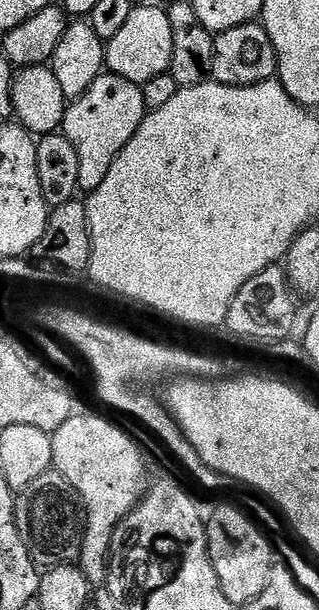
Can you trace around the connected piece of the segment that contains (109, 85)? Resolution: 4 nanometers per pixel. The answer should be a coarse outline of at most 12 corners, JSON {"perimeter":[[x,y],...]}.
{"perimeter":[[95,78],[66,107],[79,189],[94,192],[146,115],[141,85]]}

